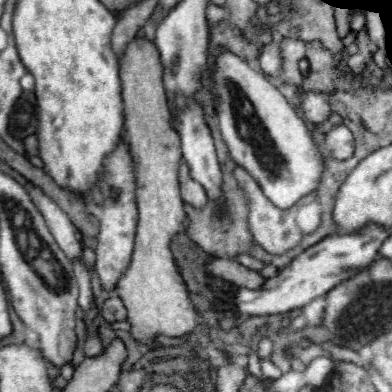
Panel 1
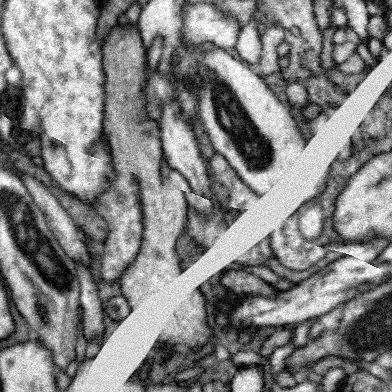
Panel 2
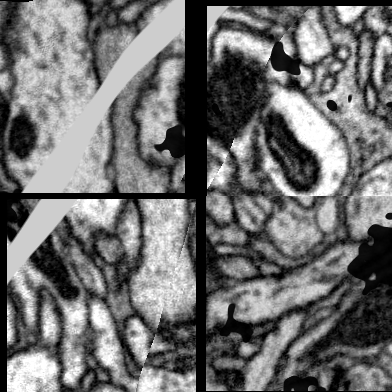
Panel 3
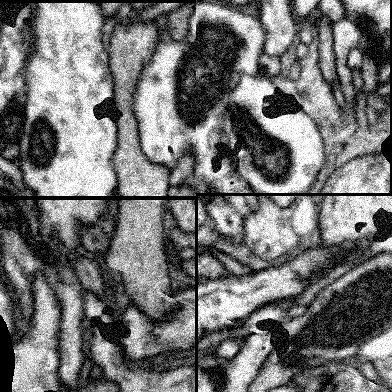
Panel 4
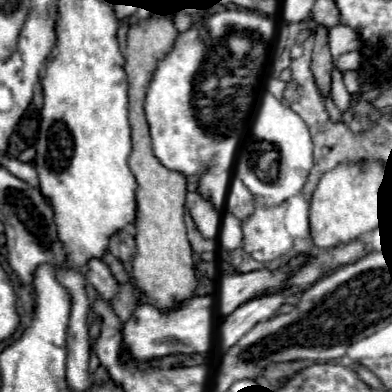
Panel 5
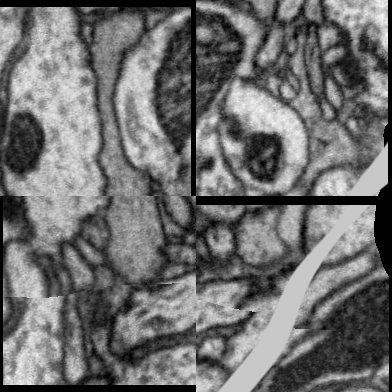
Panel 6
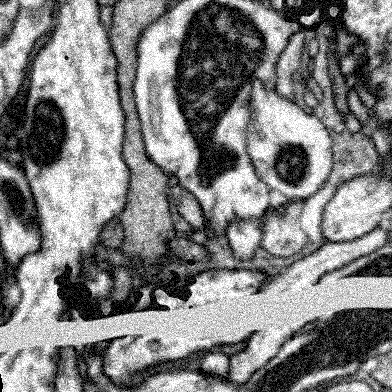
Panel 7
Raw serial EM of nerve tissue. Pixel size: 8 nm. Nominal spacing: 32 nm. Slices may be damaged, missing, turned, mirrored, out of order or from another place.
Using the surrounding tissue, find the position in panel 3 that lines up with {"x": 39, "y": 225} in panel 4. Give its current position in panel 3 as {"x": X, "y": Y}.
{"x": 60, "y": 240}

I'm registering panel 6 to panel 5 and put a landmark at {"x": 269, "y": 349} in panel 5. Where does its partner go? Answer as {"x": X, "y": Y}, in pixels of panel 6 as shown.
{"x": 308, "y": 371}

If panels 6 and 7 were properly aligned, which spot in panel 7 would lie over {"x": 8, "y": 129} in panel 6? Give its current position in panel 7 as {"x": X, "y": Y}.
{"x": 32, "y": 116}

